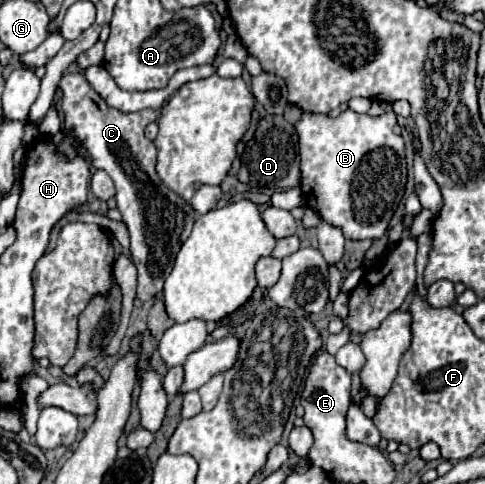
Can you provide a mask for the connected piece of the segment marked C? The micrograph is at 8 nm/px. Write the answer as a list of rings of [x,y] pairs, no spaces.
[[[66,74],[60,80],[64,92],[62,112],[64,130],[88,154],[92,168],[102,168],[110,174],[116,186],[116,202],[122,220],[130,232],[130,254],[138,268],[138,298],[142,302],[156,298],[172,270],[174,258],[190,236],[194,226],[194,208],[180,196],[170,192],[156,174],[156,146],[144,136],[144,128],[156,120],[154,110],[124,114],[106,106],[106,102],[86,84],[82,74]]]

